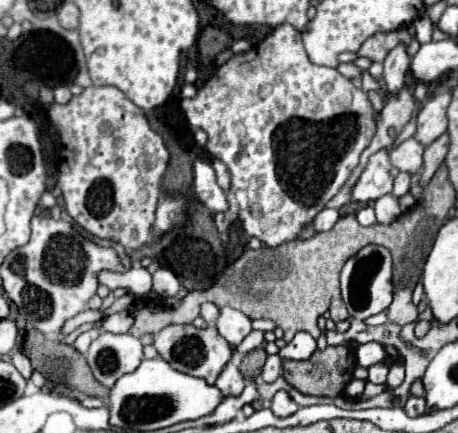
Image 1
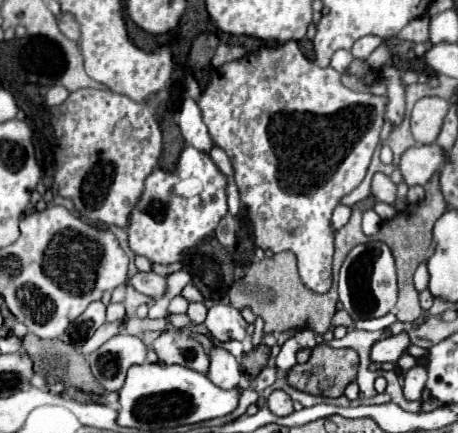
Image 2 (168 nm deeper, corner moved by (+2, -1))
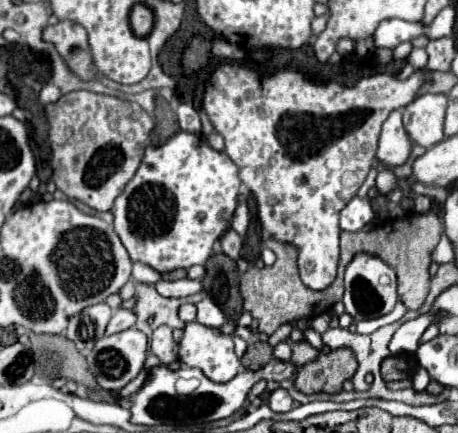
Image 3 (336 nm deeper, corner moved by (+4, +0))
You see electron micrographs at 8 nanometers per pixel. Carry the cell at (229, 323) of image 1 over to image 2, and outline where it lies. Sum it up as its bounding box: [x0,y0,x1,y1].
[204,303,248,341]

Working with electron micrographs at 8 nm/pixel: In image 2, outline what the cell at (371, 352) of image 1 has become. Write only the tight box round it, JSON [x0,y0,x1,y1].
[370,331,410,363]

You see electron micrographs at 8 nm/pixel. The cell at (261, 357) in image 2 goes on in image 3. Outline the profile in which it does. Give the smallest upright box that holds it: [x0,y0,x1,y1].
[242,342,272,370]

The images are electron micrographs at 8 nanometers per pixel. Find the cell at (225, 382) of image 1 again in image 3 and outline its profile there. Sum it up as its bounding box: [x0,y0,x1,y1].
[180,322,240,382]

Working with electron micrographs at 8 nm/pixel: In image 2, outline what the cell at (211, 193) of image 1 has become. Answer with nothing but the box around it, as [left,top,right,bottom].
[126,145,226,263]

